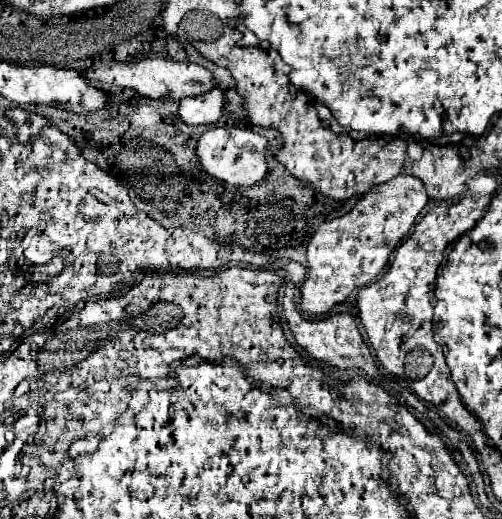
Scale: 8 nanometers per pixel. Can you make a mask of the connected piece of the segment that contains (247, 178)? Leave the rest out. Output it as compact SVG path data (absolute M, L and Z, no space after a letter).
M216 127L202 133L198 145L196 145L196 157L202 165L202 169L230 185L254 185L262 181L268 173L268 165L264 159L264 151L268 147L266 137L254 133L252 129L240 129L240 127Z

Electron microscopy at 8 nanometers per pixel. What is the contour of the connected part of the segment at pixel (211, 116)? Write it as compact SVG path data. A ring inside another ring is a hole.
M214 87L208 93L180 99L178 115L186 125L212 125L220 119L222 105L224 105L224 93L220 87Z

